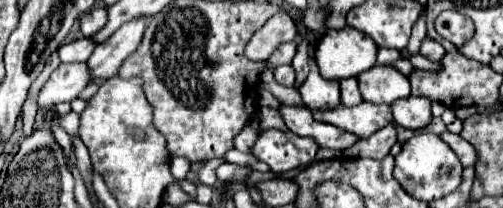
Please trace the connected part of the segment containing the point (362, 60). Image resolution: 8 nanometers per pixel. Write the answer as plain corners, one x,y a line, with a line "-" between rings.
353,28
327,30
317,44
317,66
323,78
355,78
377,60
377,44
367,34

